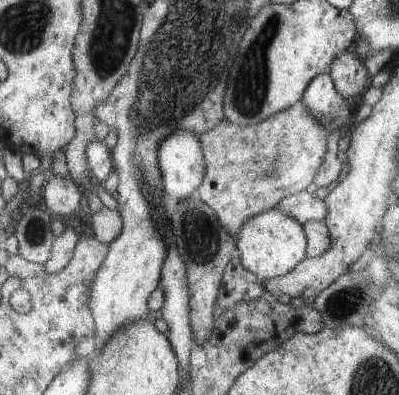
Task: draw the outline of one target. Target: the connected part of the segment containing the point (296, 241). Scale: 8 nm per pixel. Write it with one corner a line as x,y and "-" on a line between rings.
278,207
248,219
238,237
239,254
244,264
249,271
255,272
263,280
283,277
295,270
309,257
309,244
306,224

